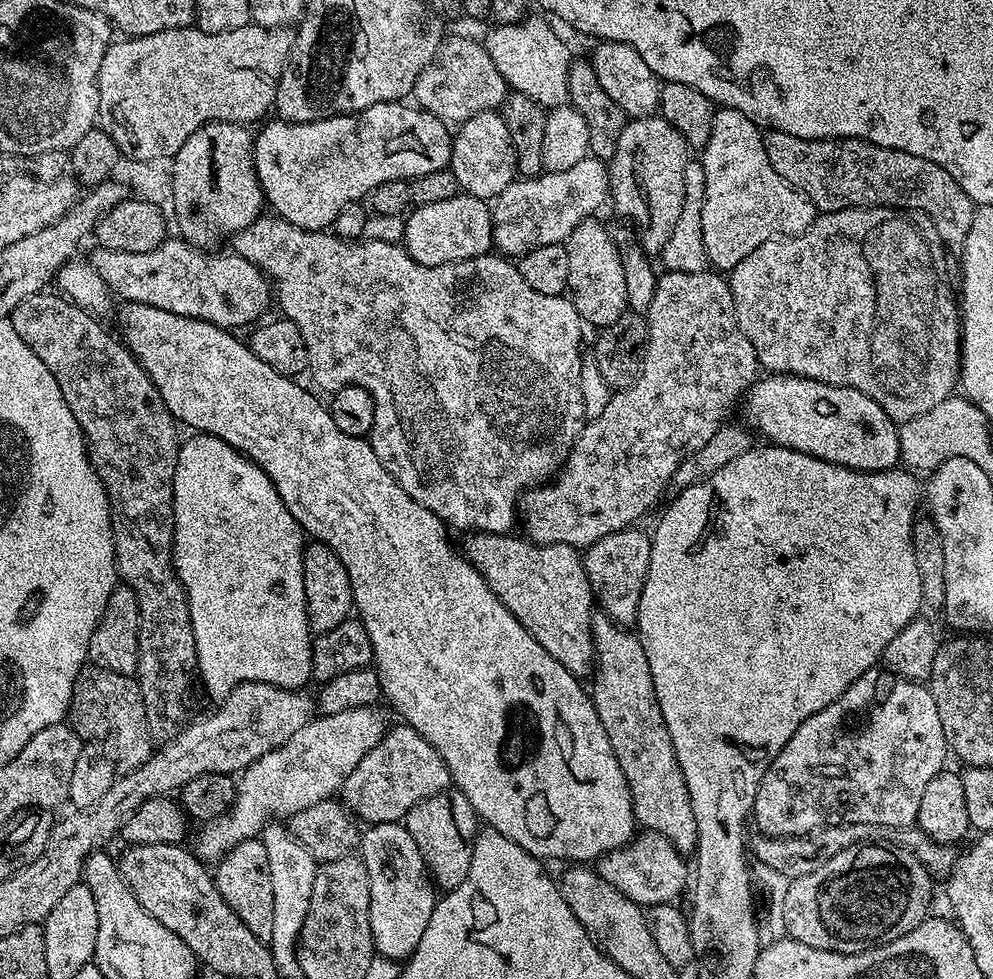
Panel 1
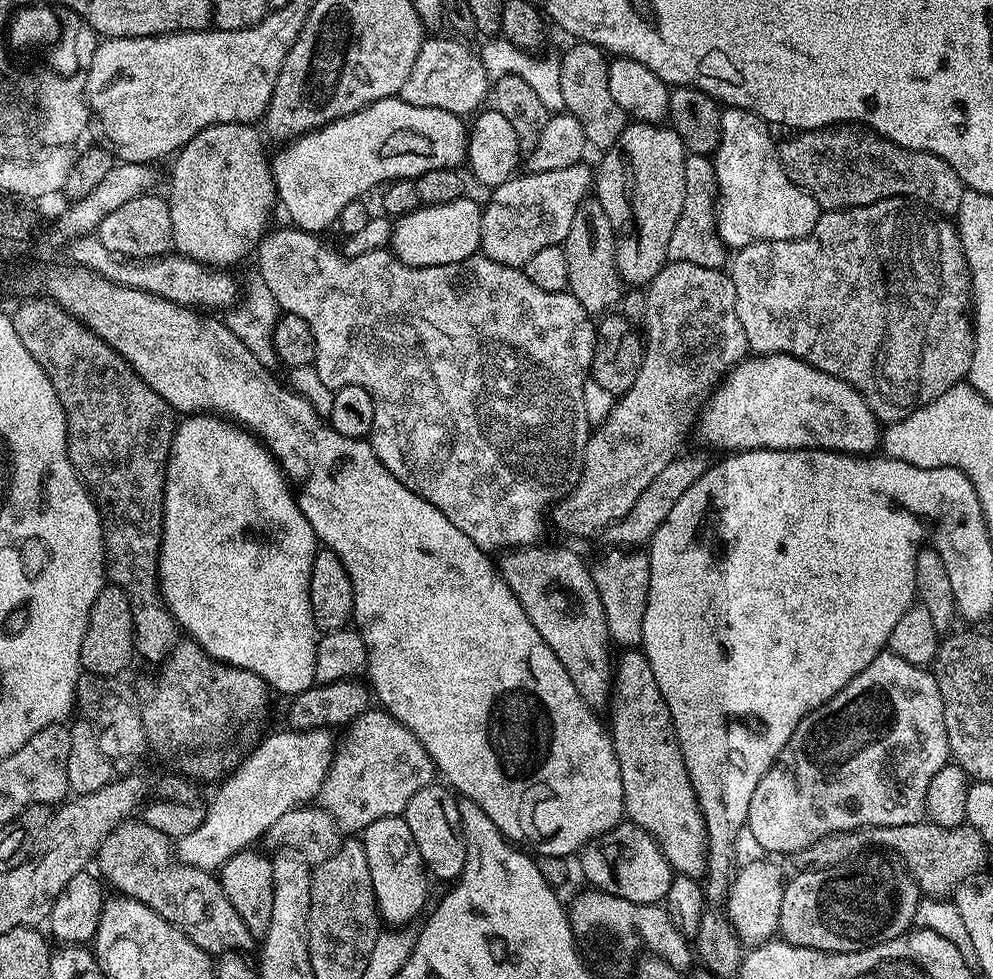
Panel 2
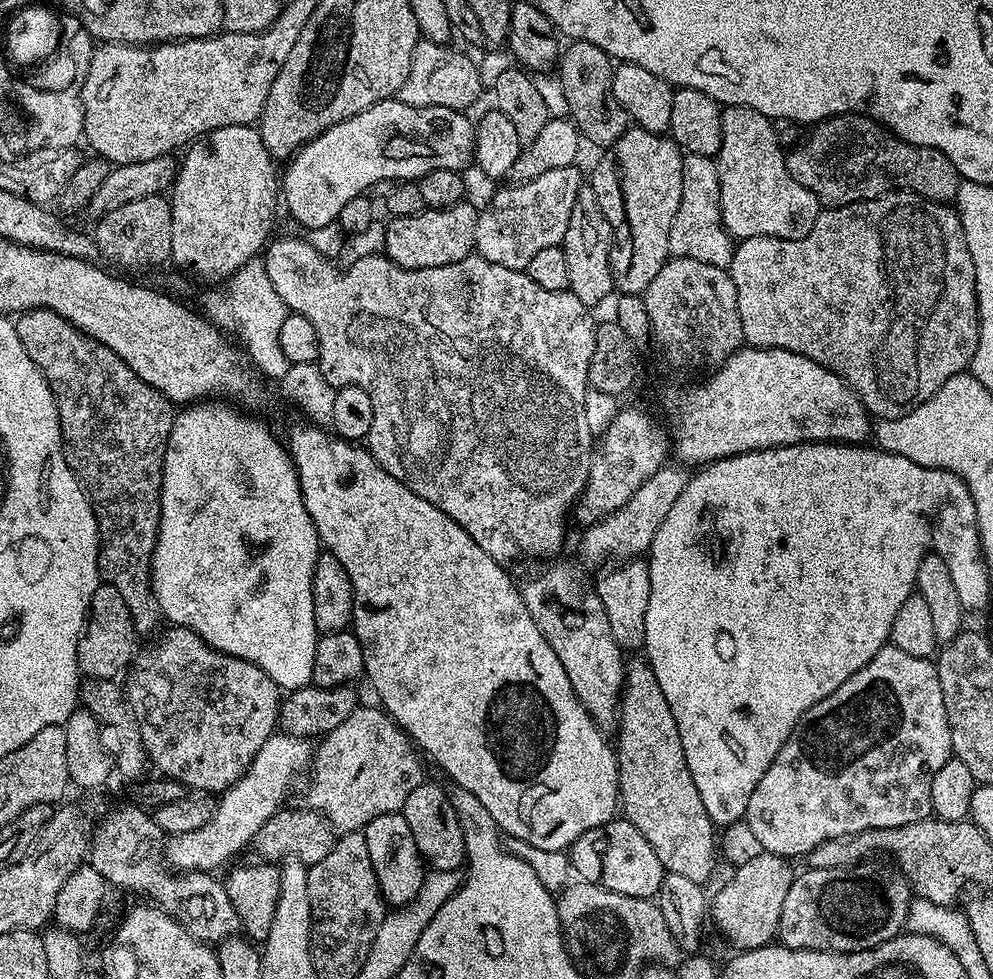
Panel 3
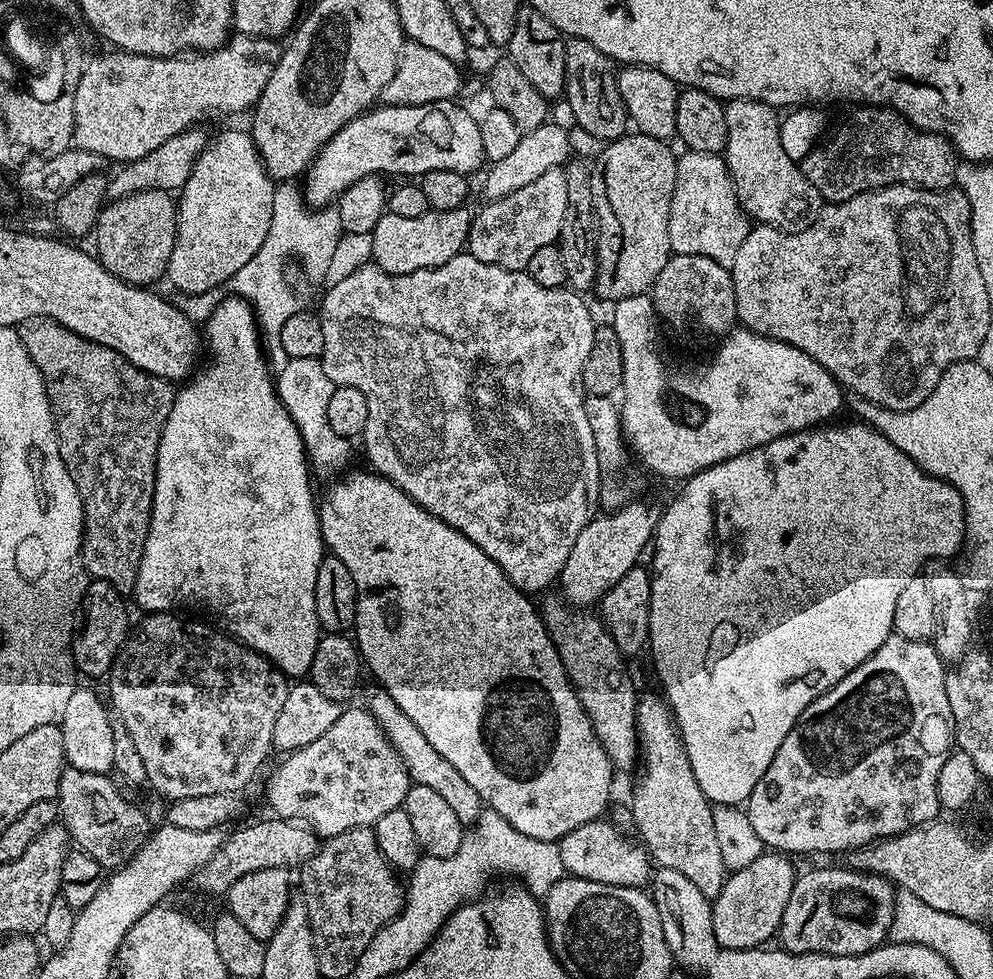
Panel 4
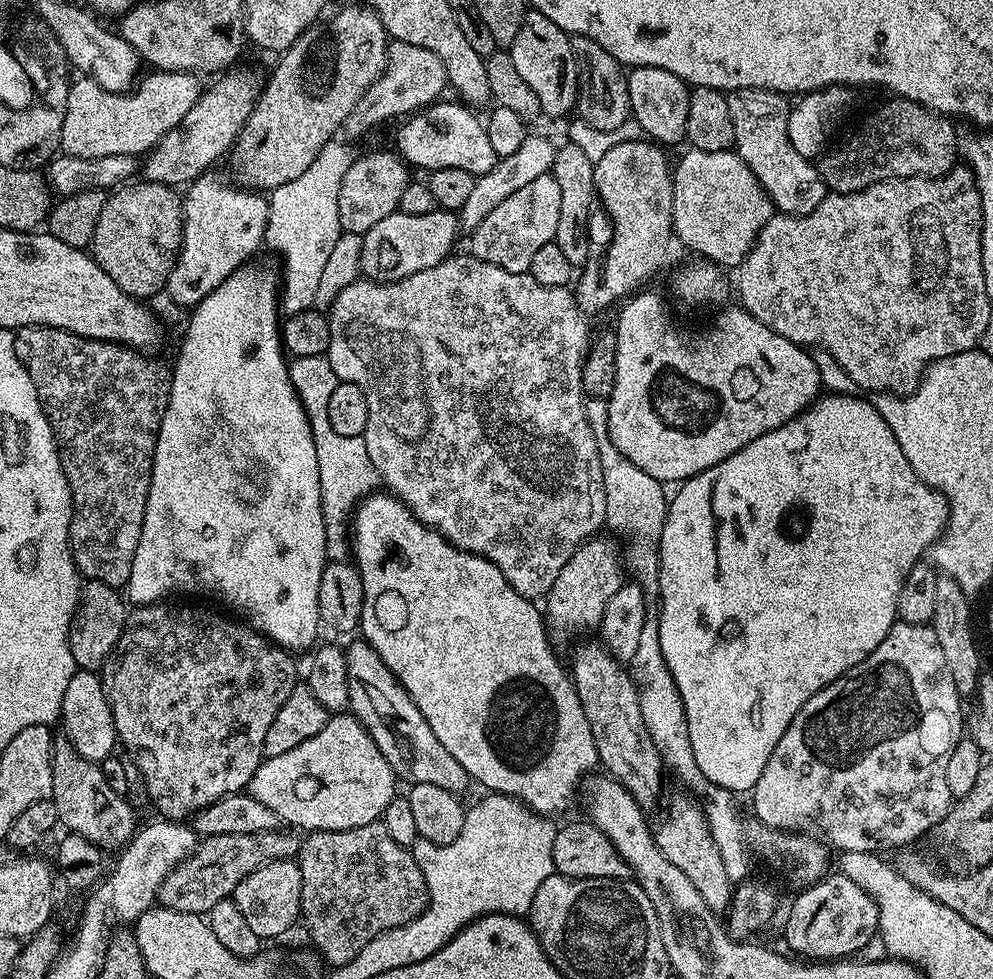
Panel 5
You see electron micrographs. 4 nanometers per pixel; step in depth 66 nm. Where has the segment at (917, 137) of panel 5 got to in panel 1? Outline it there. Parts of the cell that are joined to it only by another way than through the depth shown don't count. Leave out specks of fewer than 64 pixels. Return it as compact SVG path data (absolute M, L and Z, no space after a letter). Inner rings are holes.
M771 130L764 132L766 158L787 184L797 188L816 207L817 213L847 208L902 208L925 212L949 249L964 245L970 231L974 205L942 166L906 154L901 148L887 148L869 140L807 140Z

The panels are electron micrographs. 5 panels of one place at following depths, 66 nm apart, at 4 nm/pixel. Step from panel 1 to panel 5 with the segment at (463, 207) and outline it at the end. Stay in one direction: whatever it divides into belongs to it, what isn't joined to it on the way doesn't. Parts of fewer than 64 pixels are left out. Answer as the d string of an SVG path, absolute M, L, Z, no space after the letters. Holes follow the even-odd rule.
M437 210L430 214L402 214L394 211L382 218L378 226L363 233L360 271L367 279L389 284L410 274L418 274L418 270L438 266L455 249L452 247L456 244L456 232L458 216L455 212Z

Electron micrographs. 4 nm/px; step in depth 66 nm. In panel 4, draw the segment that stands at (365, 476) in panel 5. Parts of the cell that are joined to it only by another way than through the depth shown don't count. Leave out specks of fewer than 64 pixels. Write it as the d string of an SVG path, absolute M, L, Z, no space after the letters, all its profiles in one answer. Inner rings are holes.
M294 358L288 360L282 371L275 373L276 393L286 406L292 420L302 434L304 451L308 454L311 467L322 475L328 476L335 468L349 467L348 459L352 456L349 437L334 434L330 426L330 418L326 418L326 410L330 407L330 394L338 387L330 378L326 378L326 370L322 362L314 358Z

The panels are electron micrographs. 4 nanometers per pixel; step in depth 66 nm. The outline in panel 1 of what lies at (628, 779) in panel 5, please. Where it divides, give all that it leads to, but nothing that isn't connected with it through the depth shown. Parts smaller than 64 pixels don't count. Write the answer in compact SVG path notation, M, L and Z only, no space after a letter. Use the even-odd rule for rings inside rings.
M472 532L465 536L468 537L462 543L464 555L482 573L490 590L494 590L506 610L510 610L510 614L514 614L514 618L518 618L518 622L522 622L522 626L526 626L526 630L534 634L534 638L538 638L538 642L542 642L542 646L546 646L549 654L558 658L570 674L577 678L591 677L597 661L592 641L594 597L581 553L565 544L534 544L524 538L519 540L516 534L503 532Z

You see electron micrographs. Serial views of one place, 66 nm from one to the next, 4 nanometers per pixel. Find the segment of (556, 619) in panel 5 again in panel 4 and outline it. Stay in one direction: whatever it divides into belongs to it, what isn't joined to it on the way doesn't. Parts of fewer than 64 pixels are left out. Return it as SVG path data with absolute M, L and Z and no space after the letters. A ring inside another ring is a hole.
M639 498L633 499L623 508L597 514L594 519L578 534L566 566L562 566L558 581L563 599L573 606L596 606L604 595L632 568L641 563L640 555L644 547L653 543L656 523L660 521L661 509L652 504L643 504ZM605 515L605 516L604 516ZM564 591L564 592L563 592ZM592 604L592 605L588 605Z

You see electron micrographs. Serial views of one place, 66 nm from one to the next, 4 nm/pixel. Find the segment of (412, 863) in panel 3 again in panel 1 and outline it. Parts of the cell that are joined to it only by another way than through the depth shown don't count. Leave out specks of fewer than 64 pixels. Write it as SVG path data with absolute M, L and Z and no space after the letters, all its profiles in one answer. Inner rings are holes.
M403 823L374 824L363 829L358 841L358 855L364 860L370 882L370 930L372 942L377 953L397 962L403 962L412 955L418 942L422 942L422 934L426 926L430 926L430 918L436 914L437 889L428 875L422 854L418 846L414 846L414 838L404 828Z

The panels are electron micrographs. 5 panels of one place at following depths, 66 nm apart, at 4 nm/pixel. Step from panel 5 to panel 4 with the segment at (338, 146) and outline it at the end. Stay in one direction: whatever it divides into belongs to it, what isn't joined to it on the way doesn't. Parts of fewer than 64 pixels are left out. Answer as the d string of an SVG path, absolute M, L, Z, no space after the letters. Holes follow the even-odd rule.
M280 182L274 190L274 214L270 218L270 230L266 234L266 242L234 274L228 279L227 291L231 295L245 300L256 316L260 325L260 338L268 358L271 371L278 373L285 368L289 360L286 350L282 350L282 325L302 311L300 296L292 285L292 276L288 273L288 260L301 260L304 263L304 280L308 284L324 284L326 270L330 270L330 261L334 249L344 236L342 218L338 218L335 206L327 208L310 208L304 201L301 189L292 182Z

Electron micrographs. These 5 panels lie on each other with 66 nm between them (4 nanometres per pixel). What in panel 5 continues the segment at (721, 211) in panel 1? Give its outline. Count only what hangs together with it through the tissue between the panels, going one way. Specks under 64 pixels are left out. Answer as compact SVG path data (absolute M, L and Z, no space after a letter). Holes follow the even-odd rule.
M747 88L728 96L730 119L734 121L734 151L764 187L764 193L772 201L777 213L786 216L805 216L823 202L826 195L820 169L813 161L802 158L794 146L790 146L790 134L786 134L790 100L787 95Z

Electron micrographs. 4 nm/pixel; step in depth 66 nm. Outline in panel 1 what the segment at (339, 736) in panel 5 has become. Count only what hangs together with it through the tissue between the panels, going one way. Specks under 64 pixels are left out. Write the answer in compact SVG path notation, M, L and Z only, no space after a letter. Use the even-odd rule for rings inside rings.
M389 727L381 740L345 778L342 800L365 825L394 824L418 802L445 791L453 783L448 766L438 750L426 742L413 728Z

